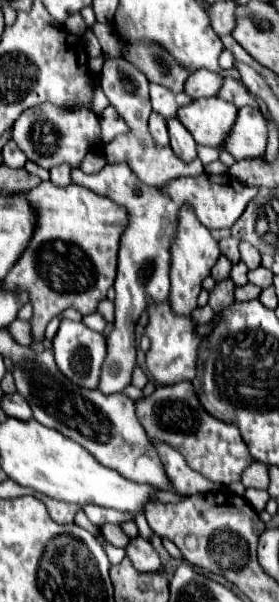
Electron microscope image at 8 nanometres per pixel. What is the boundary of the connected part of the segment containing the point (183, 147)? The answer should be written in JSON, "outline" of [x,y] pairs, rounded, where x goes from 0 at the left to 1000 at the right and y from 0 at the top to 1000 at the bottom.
{"outline":[[[634,194],[599,198],[599,214],[606,214],[606,228],[613,228],[613,248],[649,257],[656,264],[699,264],[706,261],[706,238],[692,231],[692,224],[649,208],[649,201],[634,201]]]}

